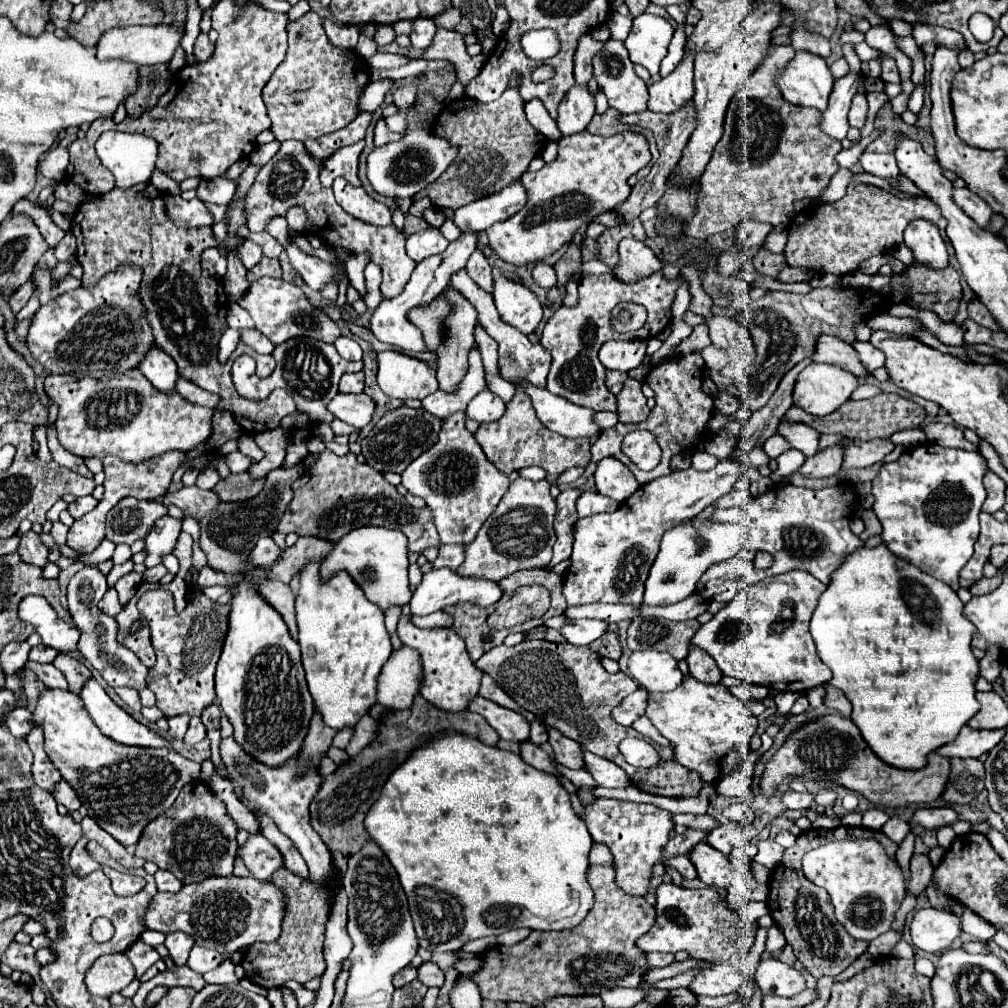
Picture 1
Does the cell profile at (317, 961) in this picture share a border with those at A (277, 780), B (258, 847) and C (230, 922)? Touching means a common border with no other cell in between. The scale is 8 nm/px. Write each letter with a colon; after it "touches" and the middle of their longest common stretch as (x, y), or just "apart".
A: touches (330, 876)
B: touches (274, 872)
C: touches (281, 919)

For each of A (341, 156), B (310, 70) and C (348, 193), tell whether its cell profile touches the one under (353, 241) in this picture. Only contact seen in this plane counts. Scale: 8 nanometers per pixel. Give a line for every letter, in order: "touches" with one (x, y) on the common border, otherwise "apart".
A: touches (319, 179)
B: touches (293, 139)
C: touches (354, 216)

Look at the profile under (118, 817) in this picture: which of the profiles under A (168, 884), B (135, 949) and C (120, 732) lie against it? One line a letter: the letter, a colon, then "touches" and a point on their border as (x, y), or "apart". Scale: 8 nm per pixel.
A: apart
B: apart
C: touches (112, 738)

